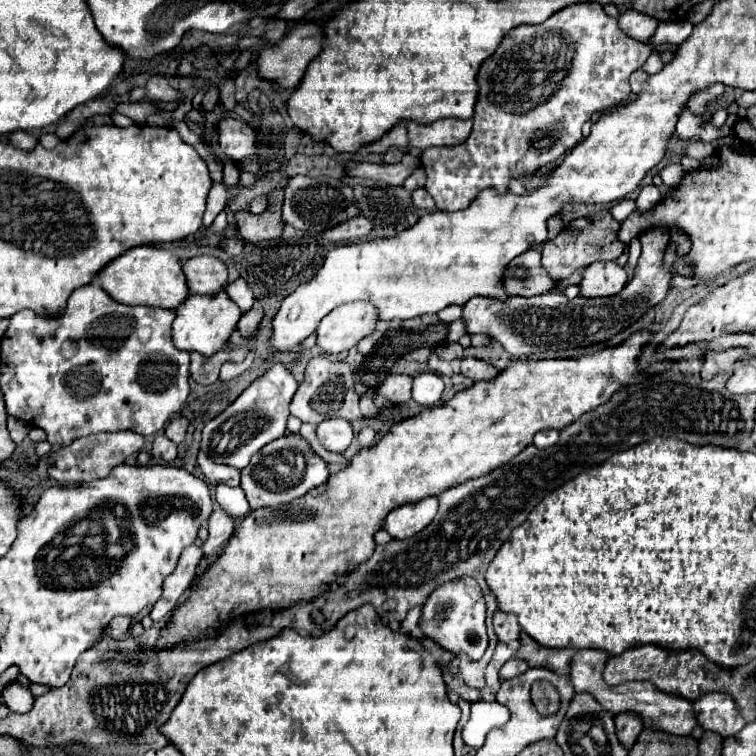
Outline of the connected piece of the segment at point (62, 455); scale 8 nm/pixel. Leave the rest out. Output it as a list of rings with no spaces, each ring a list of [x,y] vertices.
[[[115,431],[103,435],[87,435],[83,439],[75,439],[75,443],[61,447],[49,455],[49,477],[63,485],[81,485],[91,483],[95,479],[103,479],[111,473],[113,467],[121,465],[127,457],[139,453],[143,449],[143,437],[135,431]]]

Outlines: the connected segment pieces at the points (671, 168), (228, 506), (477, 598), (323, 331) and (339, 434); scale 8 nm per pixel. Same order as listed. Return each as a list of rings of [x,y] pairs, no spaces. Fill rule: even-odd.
[[[678,163],[666,166],[661,170],[659,175],[666,185],[669,187],[675,187],[675,185],[679,185],[684,174],[684,168]]]
[[[217,485],[215,489],[215,501],[219,507],[231,517],[231,519],[243,519],[251,509],[247,503],[247,497],[243,495],[241,487],[229,487],[229,485]]]
[[[471,577],[449,581],[437,587],[423,605],[423,617],[419,621],[423,633],[453,653],[467,653],[469,659],[481,659],[487,649],[487,631],[485,631],[485,601],[481,587]]]
[[[349,303],[327,313],[315,335],[321,353],[341,353],[351,349],[359,339],[369,335],[375,327],[377,313],[371,303]]]
[[[329,419],[317,425],[319,443],[333,453],[343,453],[353,441],[353,427],[345,419]]]

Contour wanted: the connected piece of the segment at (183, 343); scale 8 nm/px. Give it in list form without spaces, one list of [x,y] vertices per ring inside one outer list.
[[[219,291],[215,295],[187,295],[185,303],[179,305],[177,317],[173,321],[173,343],[183,351],[197,351],[201,355],[213,355],[221,349],[221,345],[231,337],[237,321],[241,317],[239,307],[231,303],[227,291]]]

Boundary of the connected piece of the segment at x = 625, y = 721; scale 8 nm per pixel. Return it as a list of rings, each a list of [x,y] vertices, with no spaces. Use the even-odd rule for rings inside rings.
[[[615,715],[615,727],[617,727],[617,737],[625,749],[631,749],[635,739],[643,731],[643,723],[639,723],[635,715]]]

